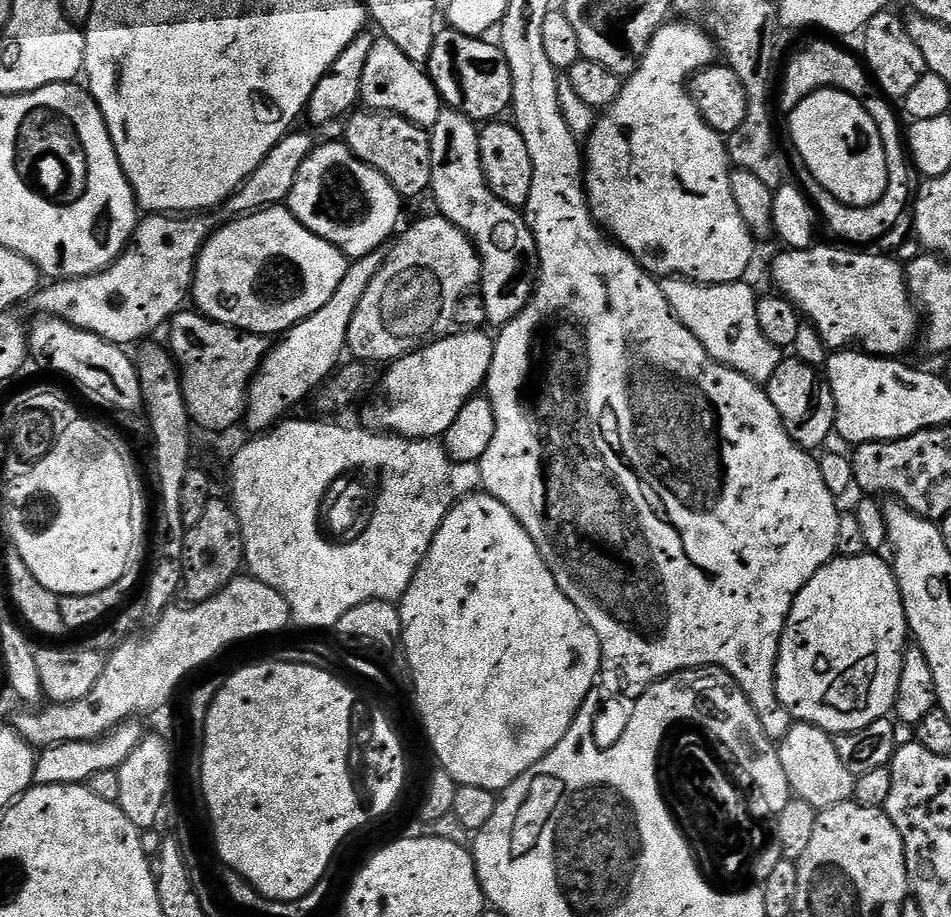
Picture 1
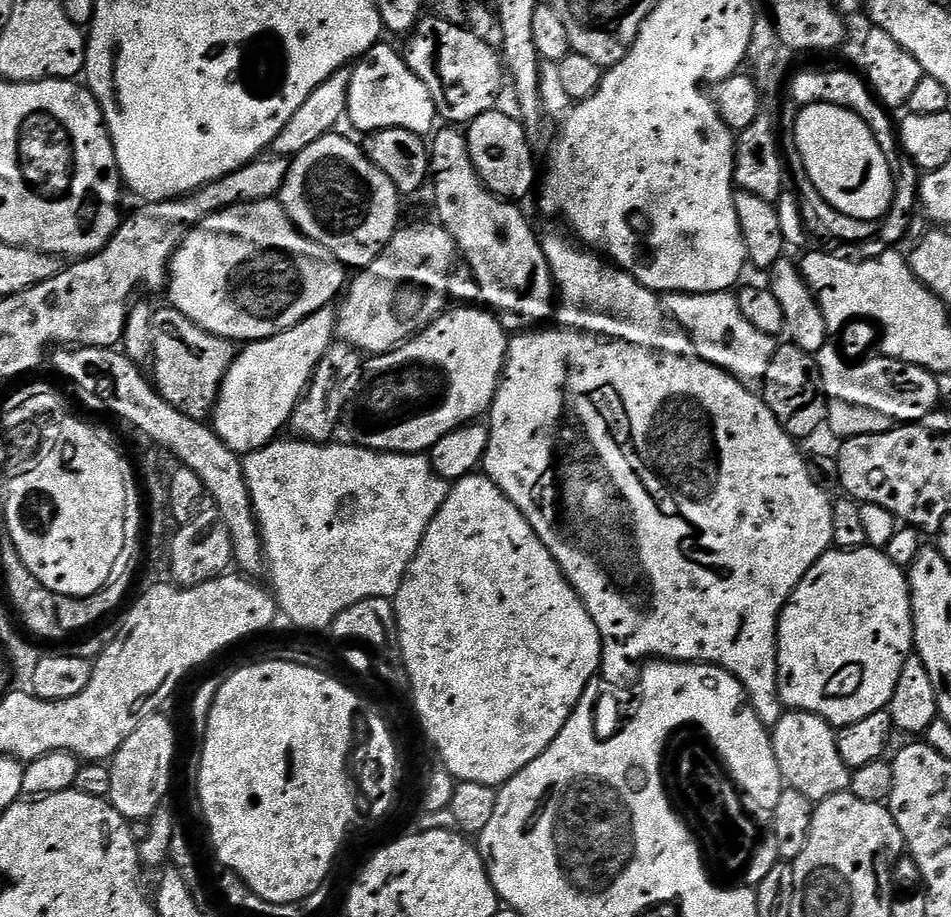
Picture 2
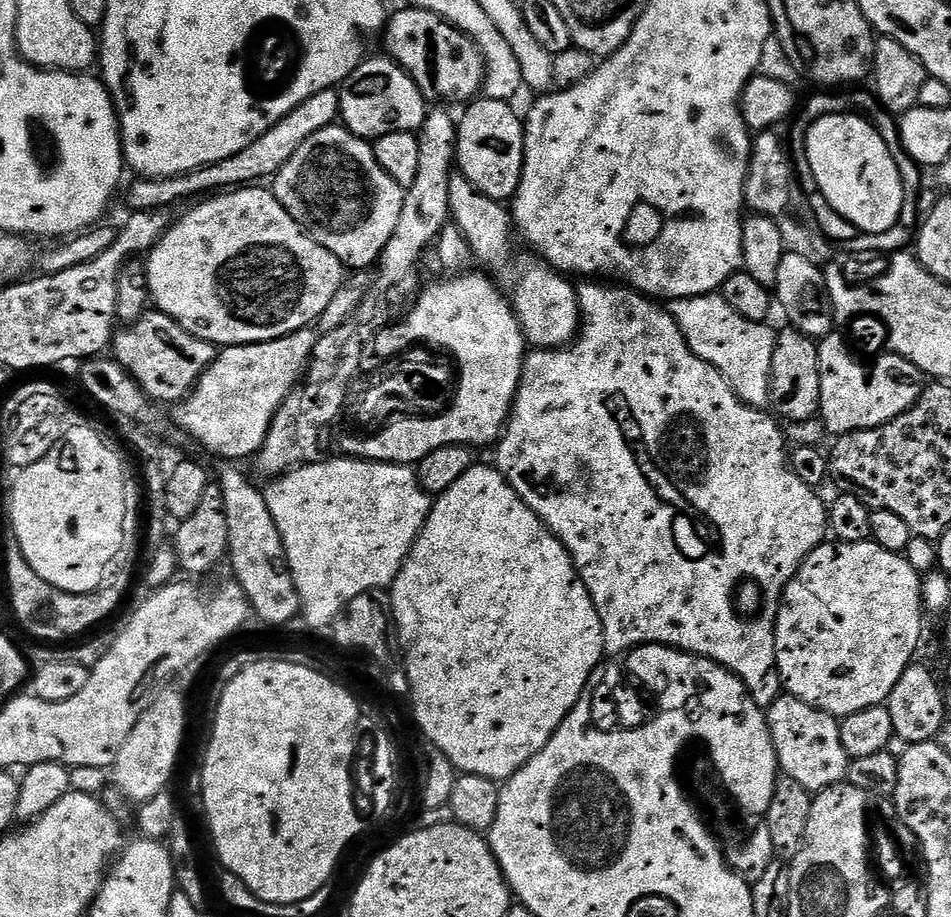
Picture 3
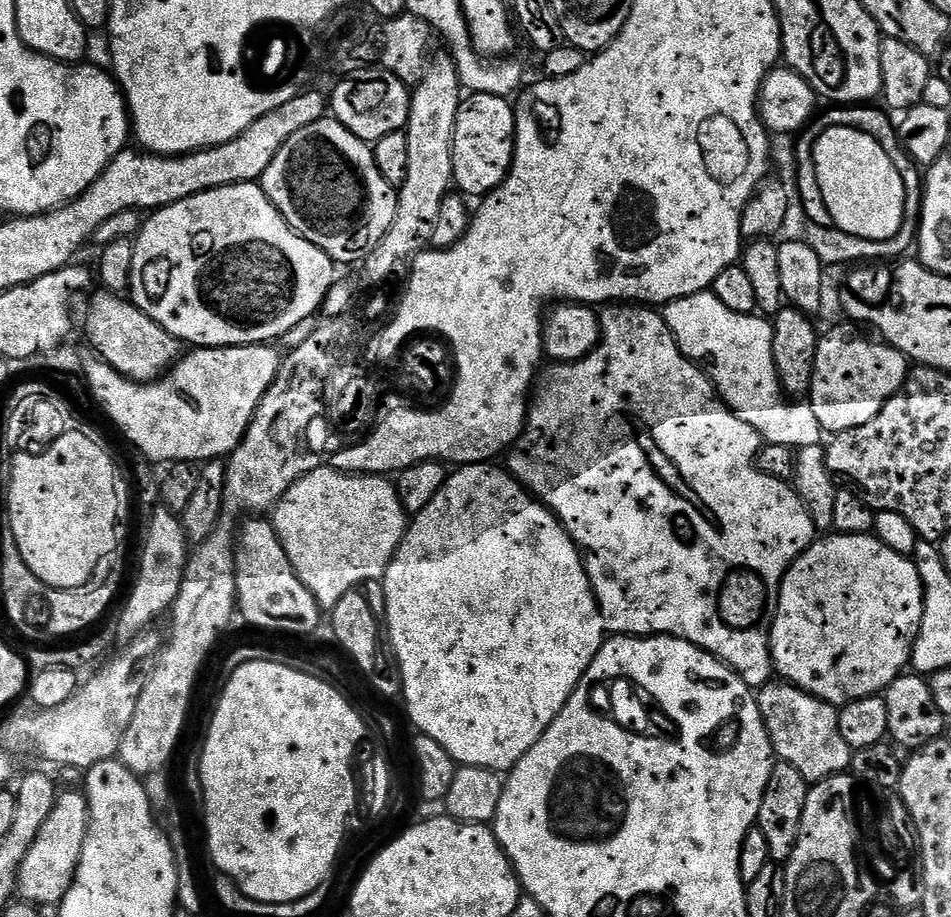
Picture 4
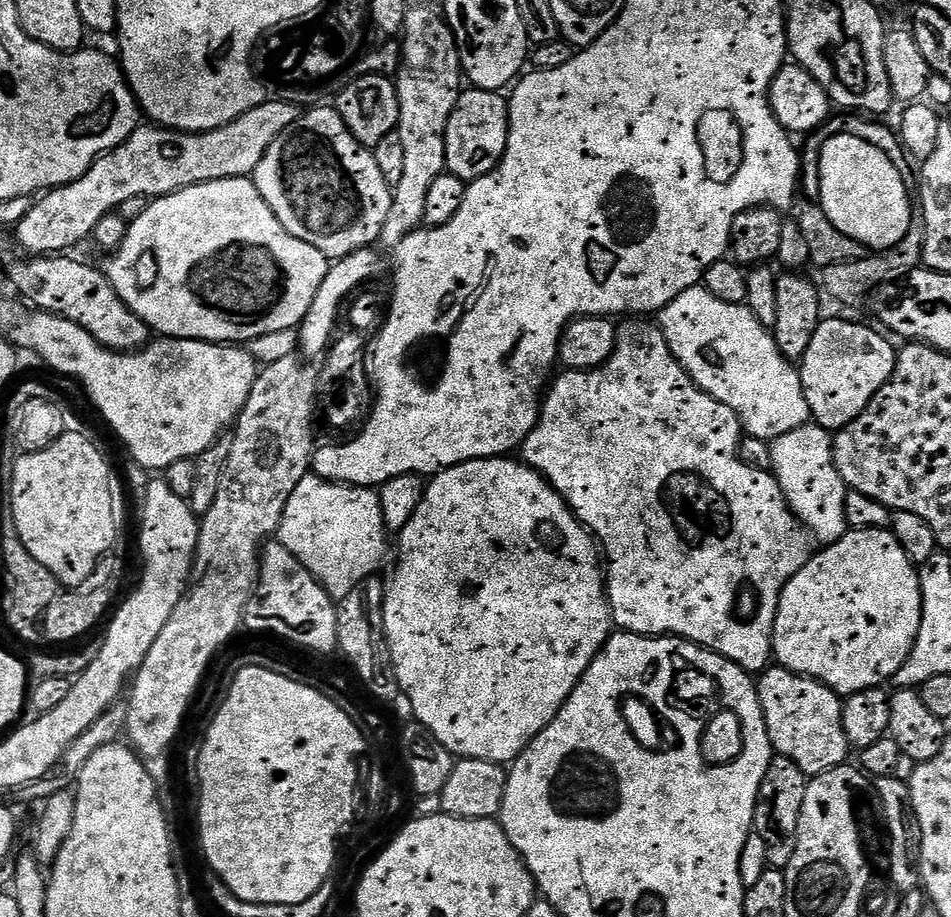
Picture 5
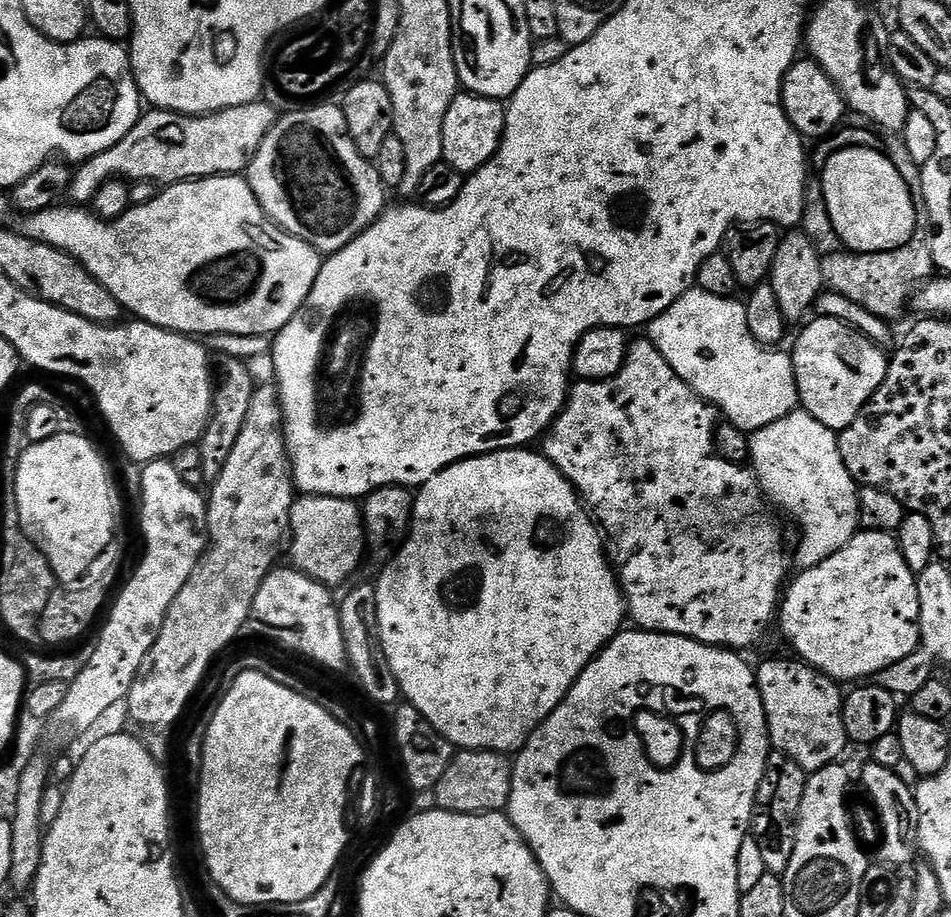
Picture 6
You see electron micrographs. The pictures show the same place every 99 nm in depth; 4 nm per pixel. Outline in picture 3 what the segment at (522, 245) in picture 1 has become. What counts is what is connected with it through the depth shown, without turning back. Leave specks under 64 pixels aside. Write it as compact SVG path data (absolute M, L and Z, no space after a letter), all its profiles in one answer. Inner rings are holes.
M453 174L450 178L448 210L451 223L456 224L470 242L475 263L481 264L479 267L489 277L501 276L508 284L516 280L512 296L510 292L510 303L525 341L536 350L567 348L580 331L580 297L577 285L572 285L573 281L567 275L557 272L535 255L516 256L512 260L514 225L509 209L501 201L483 196L459 174Z

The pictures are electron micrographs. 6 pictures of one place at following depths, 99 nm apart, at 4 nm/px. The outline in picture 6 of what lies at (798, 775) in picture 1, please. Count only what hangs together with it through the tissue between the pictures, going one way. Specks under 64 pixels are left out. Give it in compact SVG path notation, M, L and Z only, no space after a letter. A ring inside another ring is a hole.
M768 660L761 668L755 669L756 685L762 698L762 706L766 710L766 722L768 723L768 738L771 747L777 752L785 752L798 766L802 766L805 772L811 774L822 770L822 766L835 764L841 759L844 747L849 747L850 741L846 734L846 726L842 718L844 709L844 696L840 692L841 685L823 676L816 668L801 662L792 660Z

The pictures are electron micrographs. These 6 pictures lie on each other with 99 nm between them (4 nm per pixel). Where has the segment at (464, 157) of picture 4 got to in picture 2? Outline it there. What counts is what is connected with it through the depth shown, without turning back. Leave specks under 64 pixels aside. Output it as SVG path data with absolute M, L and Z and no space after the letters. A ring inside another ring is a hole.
M493 110L474 118L467 125L468 153L474 162L480 181L501 200L521 202L533 195L538 184L538 168L532 157L532 144L523 123L515 115L507 116L501 110Z

